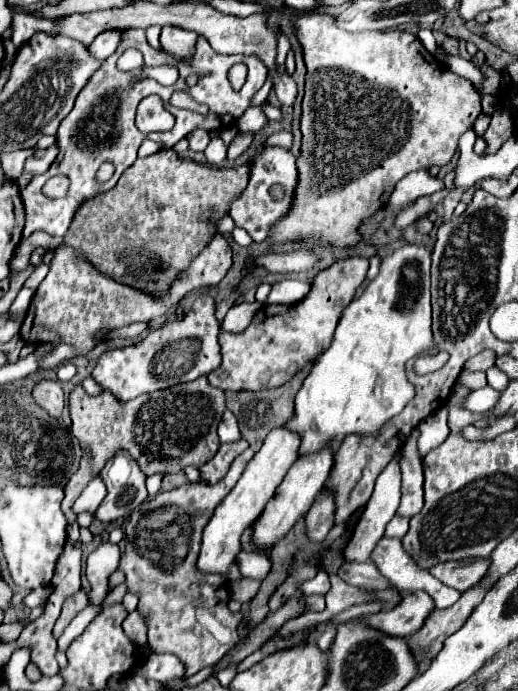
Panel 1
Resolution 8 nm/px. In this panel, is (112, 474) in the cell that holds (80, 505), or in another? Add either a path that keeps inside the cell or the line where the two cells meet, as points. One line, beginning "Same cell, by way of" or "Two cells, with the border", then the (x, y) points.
Two cells, with the border (93, 514), (97, 511), (98, 505), (105, 499), (106, 496), (106, 486), (103, 482), (103, 479), (101, 478), (100, 473)

